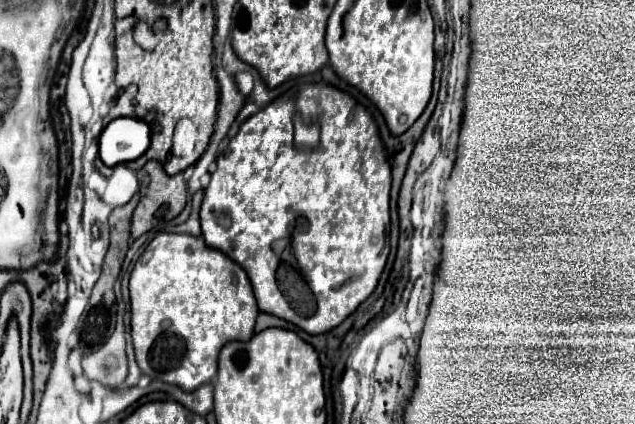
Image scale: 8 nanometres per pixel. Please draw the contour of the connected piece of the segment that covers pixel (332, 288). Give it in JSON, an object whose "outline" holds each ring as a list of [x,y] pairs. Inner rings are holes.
{"outline":[[[307,82],[307,84],[297,86],[295,90],[289,90],[289,94],[283,94],[283,96],[275,98],[271,104],[263,106],[257,114],[253,114],[251,118],[247,118],[247,120],[241,124],[241,128],[239,128],[237,136],[229,142],[227,150],[225,150],[223,154],[219,154],[219,158],[217,158],[217,170],[215,170],[215,172],[213,172],[213,176],[211,176],[211,184],[209,184],[209,186],[207,186],[207,190],[205,190],[205,198],[203,198],[203,206],[201,206],[201,228],[203,228],[203,238],[205,238],[207,246],[213,246],[213,248],[217,248],[217,250],[225,252],[231,260],[235,260],[237,264],[241,264],[241,266],[247,270],[247,276],[249,276],[249,280],[251,280],[251,284],[253,284],[253,292],[255,292],[257,306],[259,306],[259,310],[261,310],[261,312],[269,312],[269,314],[275,314],[275,316],[279,316],[279,318],[285,318],[287,322],[293,322],[295,326],[303,328],[303,330],[305,330],[305,332],[309,332],[309,334],[323,334],[323,332],[333,330],[335,326],[339,326],[339,324],[341,324],[341,322],[343,322],[343,320],[345,320],[345,318],[347,318],[353,310],[357,310],[357,306],[359,306],[359,304],[363,304],[363,302],[365,302],[365,300],[373,294],[373,290],[375,290],[375,286],[377,286],[377,282],[379,282],[379,276],[381,276],[381,272],[383,272],[383,268],[385,268],[385,262],[387,262],[387,258],[383,258],[383,256],[381,256],[381,252],[383,252],[383,248],[385,248],[385,232],[387,232],[387,224],[389,224],[389,190],[391,190],[391,166],[389,166],[389,160],[387,160],[387,154],[385,154],[385,144],[383,144],[383,140],[381,140],[381,134],[379,134],[377,122],[373,120],[371,112],[369,112],[363,104],[359,104],[359,102],[357,102],[351,94],[347,94],[347,92],[339,90],[339,88],[335,88],[333,84],[327,84],[327,82]],[[291,96],[293,96],[293,106],[299,106],[307,118],[311,118],[311,116],[315,116],[315,114],[321,114],[321,116],[323,116],[323,120],[321,120],[321,146],[319,146],[319,150],[317,150],[317,152],[297,150],[297,148],[295,148],[295,144],[293,144],[293,122],[291,122],[291,114],[293,114],[293,110],[291,110]],[[285,202],[287,202],[287,208],[291,210],[291,222],[289,222],[289,226],[293,228],[293,252],[295,252],[295,256],[297,256],[299,268],[301,268],[301,272],[303,272],[305,280],[309,282],[311,290],[313,290],[313,292],[319,292],[319,294],[315,294],[315,314],[311,314],[311,318],[303,318],[303,314],[295,314],[295,310],[291,310],[291,302],[287,302],[287,298],[283,298],[283,290],[279,290],[279,286],[277,286],[277,282],[275,282],[275,270],[279,270],[279,258],[283,258],[283,254],[287,254],[287,258],[293,258],[293,252],[291,252],[291,230],[289,230],[289,226],[285,228],[285,232],[283,232],[281,236],[273,236],[273,238],[271,238],[271,204],[285,204]]]}

